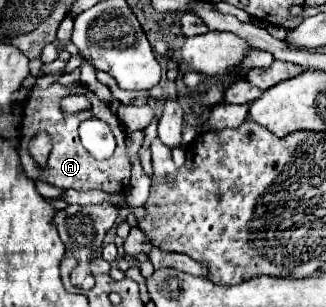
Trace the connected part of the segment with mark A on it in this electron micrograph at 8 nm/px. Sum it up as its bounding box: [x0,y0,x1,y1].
[20,88,130,192]

